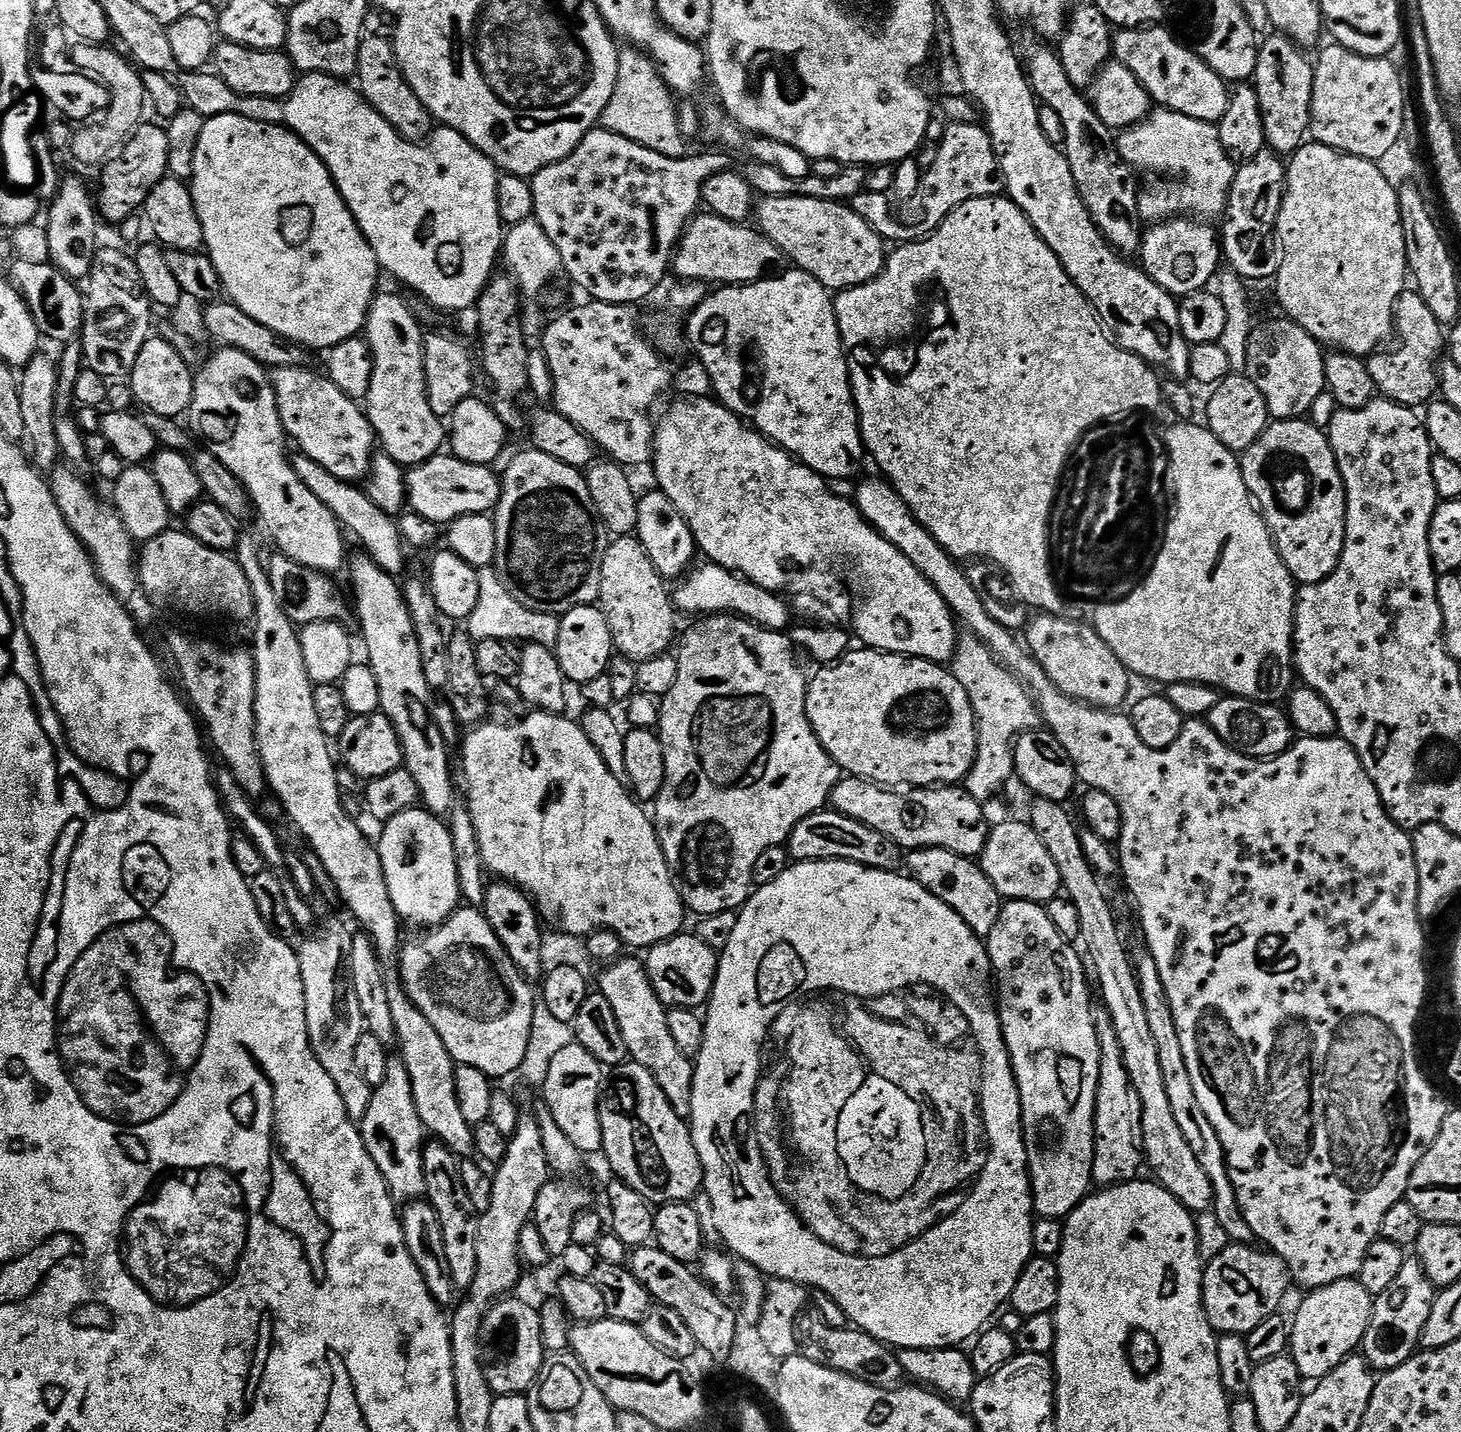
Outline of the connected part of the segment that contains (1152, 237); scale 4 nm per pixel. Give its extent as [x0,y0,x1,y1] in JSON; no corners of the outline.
[1138,218,1222,298]

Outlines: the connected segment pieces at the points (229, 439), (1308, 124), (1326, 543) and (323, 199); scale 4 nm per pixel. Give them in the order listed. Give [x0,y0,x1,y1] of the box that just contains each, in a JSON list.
[[186,346,346,574],[1254,34,1316,154],[1239,419,1346,585],[190,112,382,350]]

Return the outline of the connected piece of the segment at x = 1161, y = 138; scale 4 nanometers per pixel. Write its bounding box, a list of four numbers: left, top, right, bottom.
[1115,108,1237,218]

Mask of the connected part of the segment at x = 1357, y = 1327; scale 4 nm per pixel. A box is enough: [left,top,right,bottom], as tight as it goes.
[1290,1278,1374,1382]

